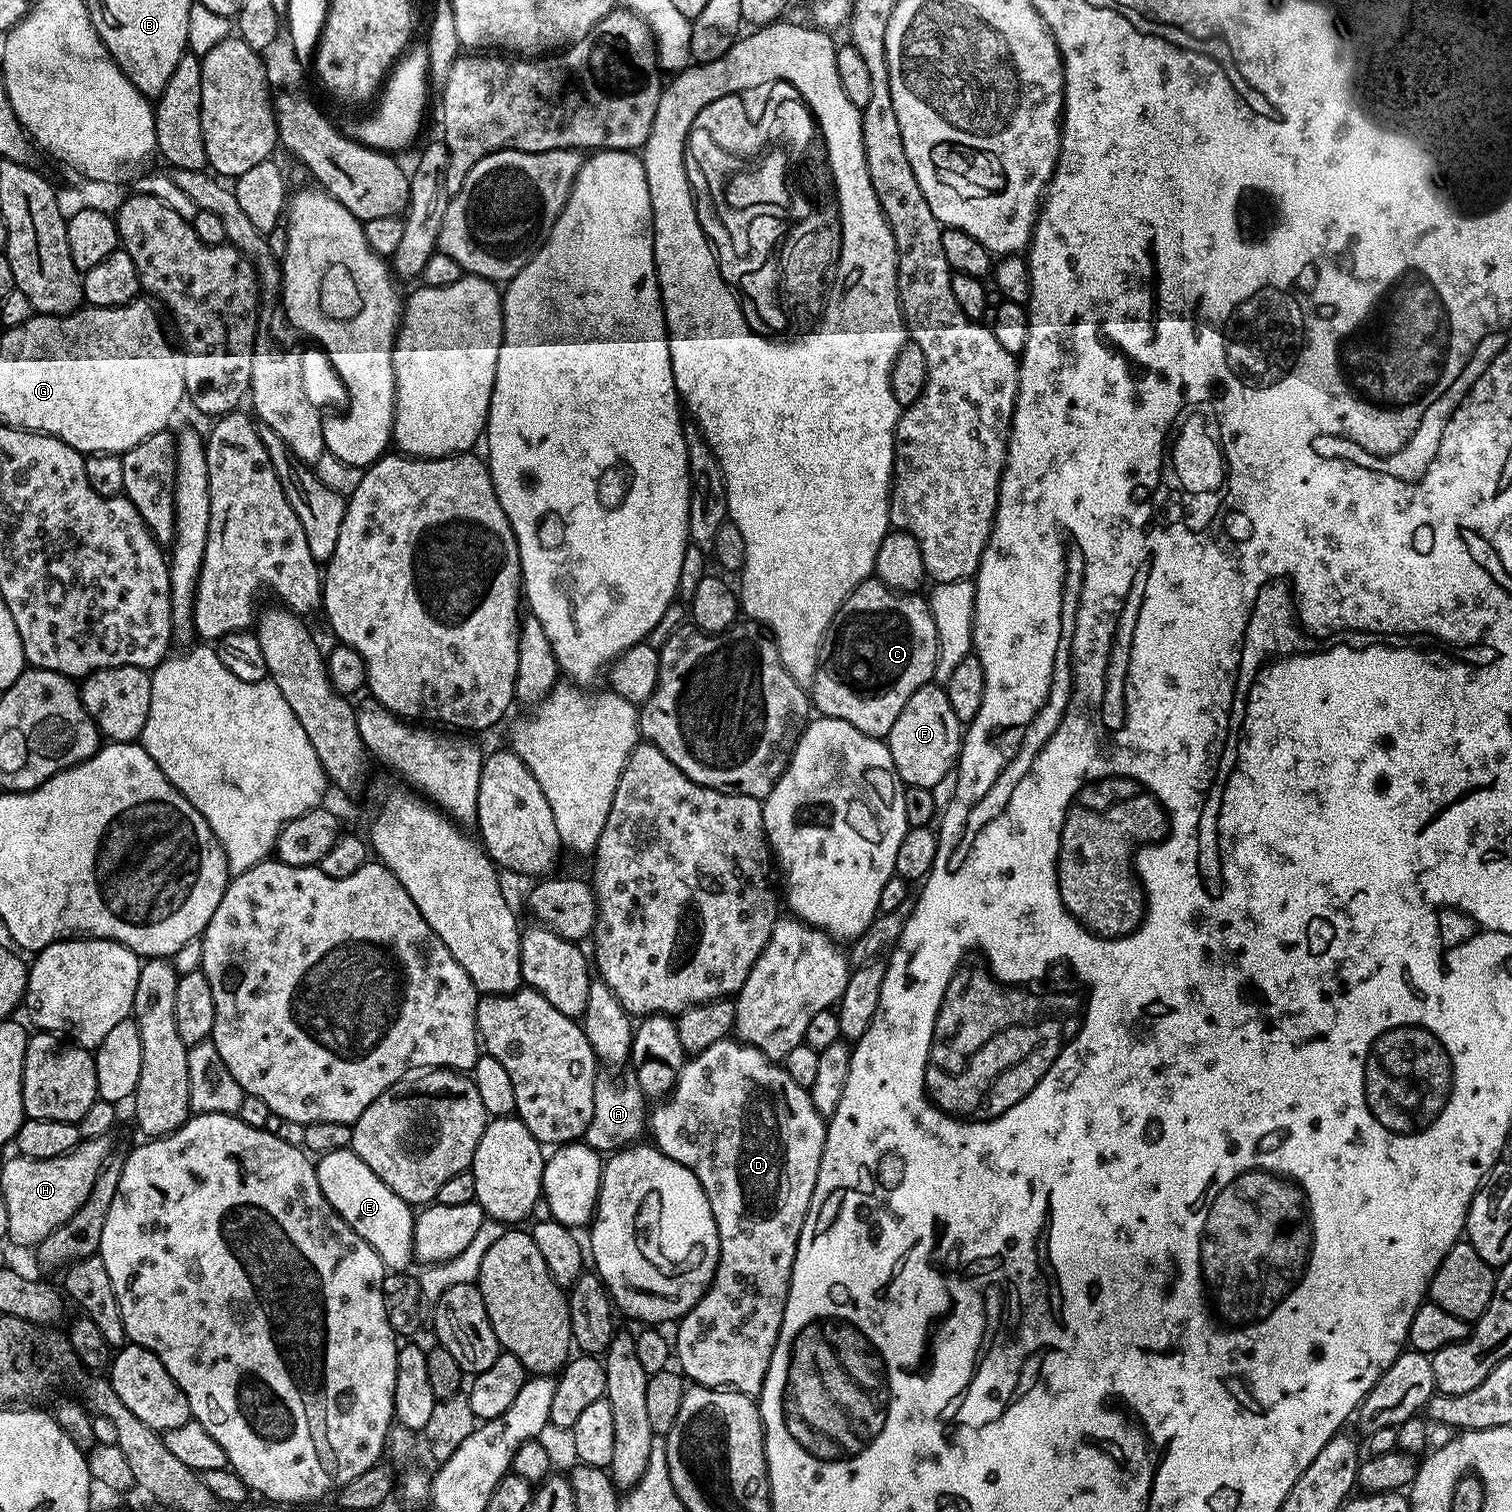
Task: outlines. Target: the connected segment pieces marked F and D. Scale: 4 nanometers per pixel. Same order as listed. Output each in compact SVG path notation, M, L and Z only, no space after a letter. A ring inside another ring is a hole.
M936 682L914 690L910 702L902 706L902 714L898 714L894 726L890 726L886 743L890 758L894 758L896 773L905 785L939 789L939 784L953 775L962 743L962 722L950 706L947 691Z
M725 1038L714 1042L714 1046L706 1046L706 1050L695 1053L685 1063L680 1071L680 1077L676 1080L676 1086L667 1093L666 1099L656 1109L650 1112L650 1136L655 1147L662 1154L669 1156L674 1162L686 1166L698 1178L706 1198L710 1202L710 1210L714 1214L714 1222L718 1226L718 1238L720 1239L720 1257L716 1263L716 1273L711 1286L704 1291L704 1296L688 1311L680 1317L676 1328L676 1340L674 1336L674 1356L680 1365L679 1371L693 1385L705 1388L731 1388L752 1398L760 1391L766 1378L766 1370L770 1366L770 1358L774 1354L776 1339L782 1326L782 1314L788 1297L788 1287L792 1281L792 1267L796 1257L798 1238L802 1234L804 1219L810 1206L810 1198L814 1194L814 1186L818 1182L818 1166L822 1162L822 1150L824 1139L828 1133L825 1117L814 1106L809 1089L798 1086L790 1074L777 1061L771 1060L765 1052L759 1048L750 1046L736 1038Z

